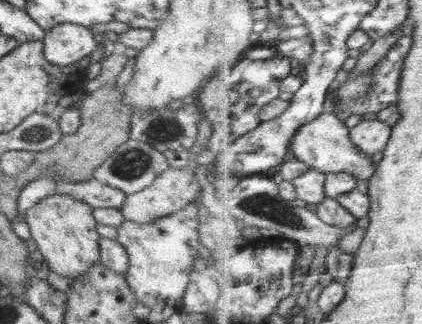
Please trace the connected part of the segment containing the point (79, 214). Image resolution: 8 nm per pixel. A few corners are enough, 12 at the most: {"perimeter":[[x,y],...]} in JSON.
{"perimeter":[[71,195],[25,212],[54,273],[73,280],[99,262],[92,207]]}

